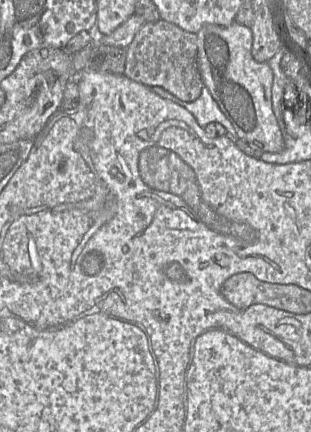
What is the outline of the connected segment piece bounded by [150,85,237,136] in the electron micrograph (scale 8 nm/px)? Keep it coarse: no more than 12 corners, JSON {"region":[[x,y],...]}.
{"region":[[205,85],[192,102],[183,101],[160,86],[150,88],[160,97],[186,108],[202,128],[219,122],[237,136]]}

